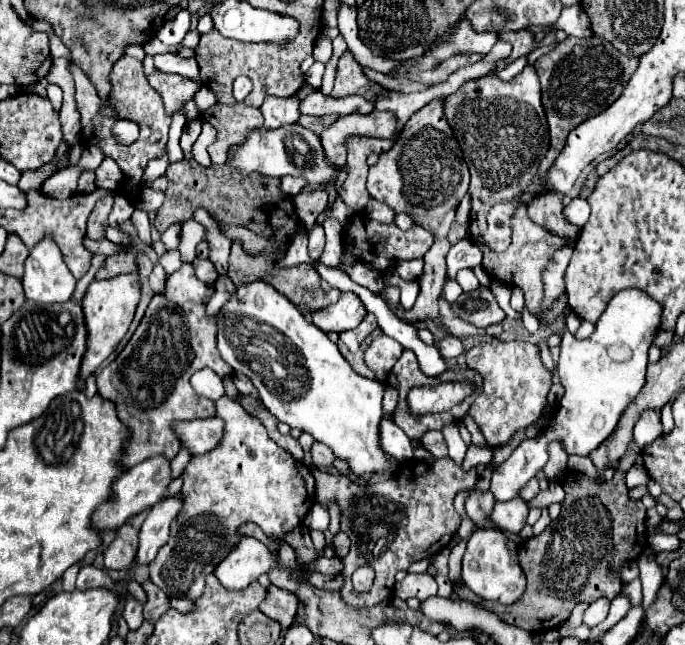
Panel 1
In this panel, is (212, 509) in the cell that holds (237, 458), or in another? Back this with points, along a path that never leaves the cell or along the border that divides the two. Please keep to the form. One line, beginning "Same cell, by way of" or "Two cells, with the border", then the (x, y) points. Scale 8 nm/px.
Same cell, by way of (232, 469), (227, 504)

